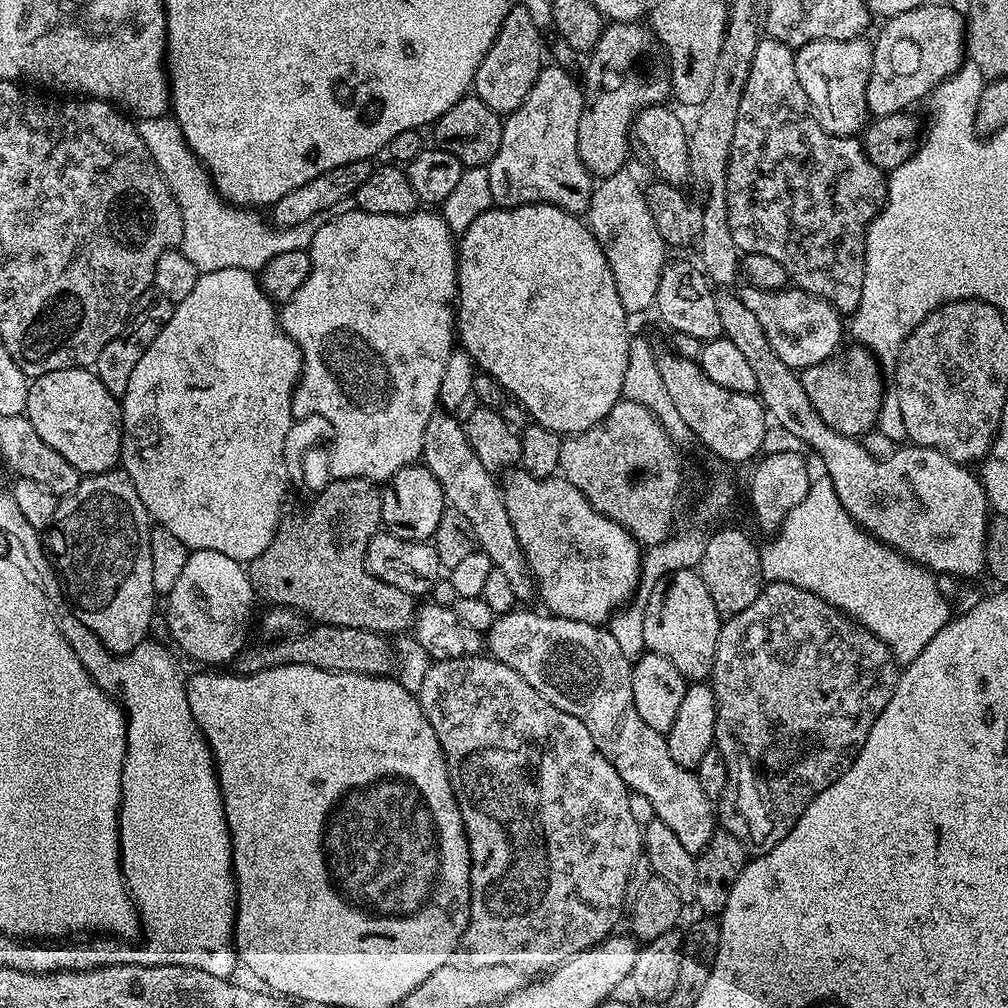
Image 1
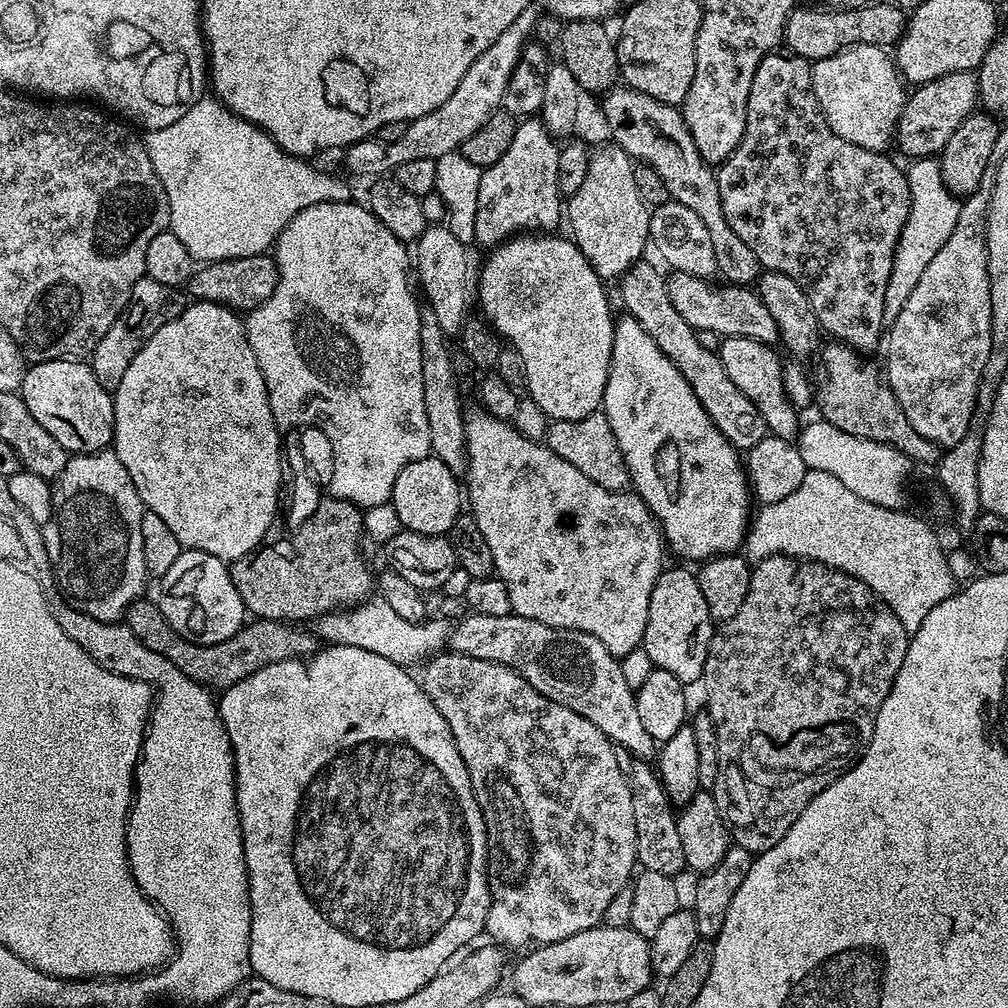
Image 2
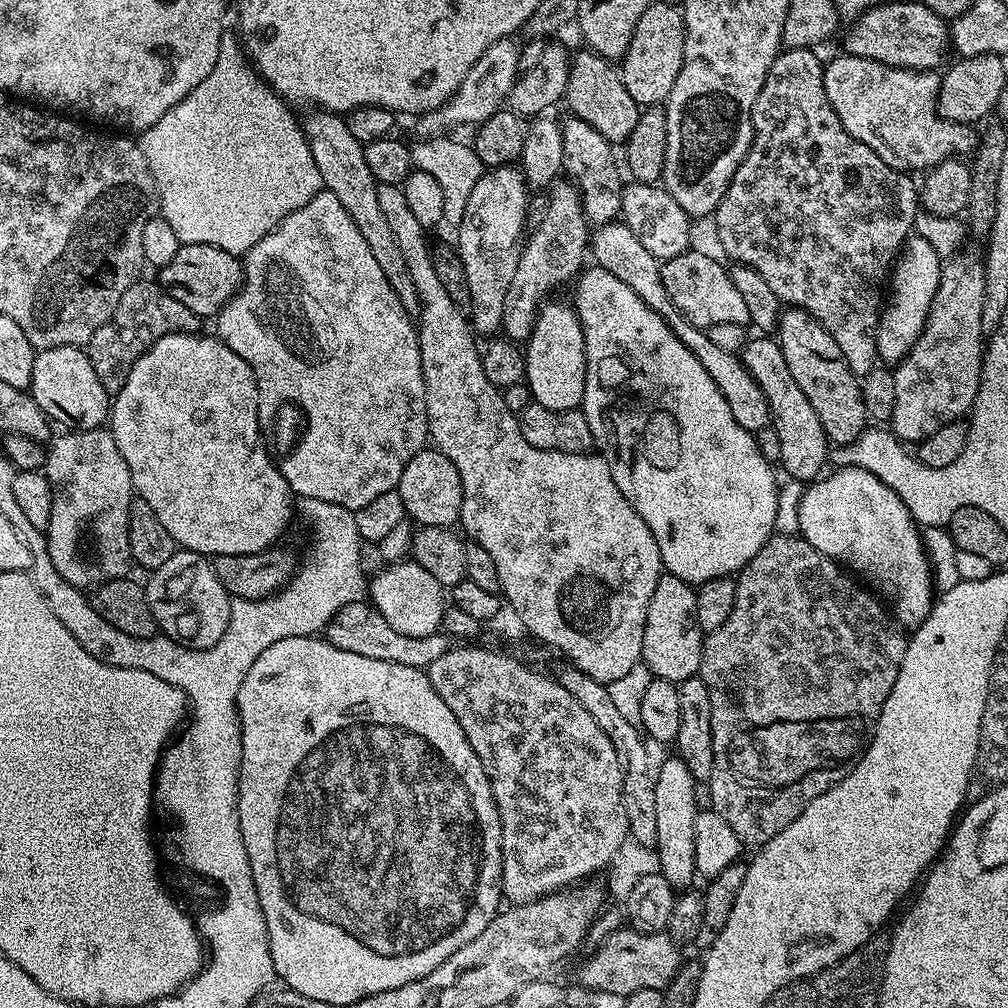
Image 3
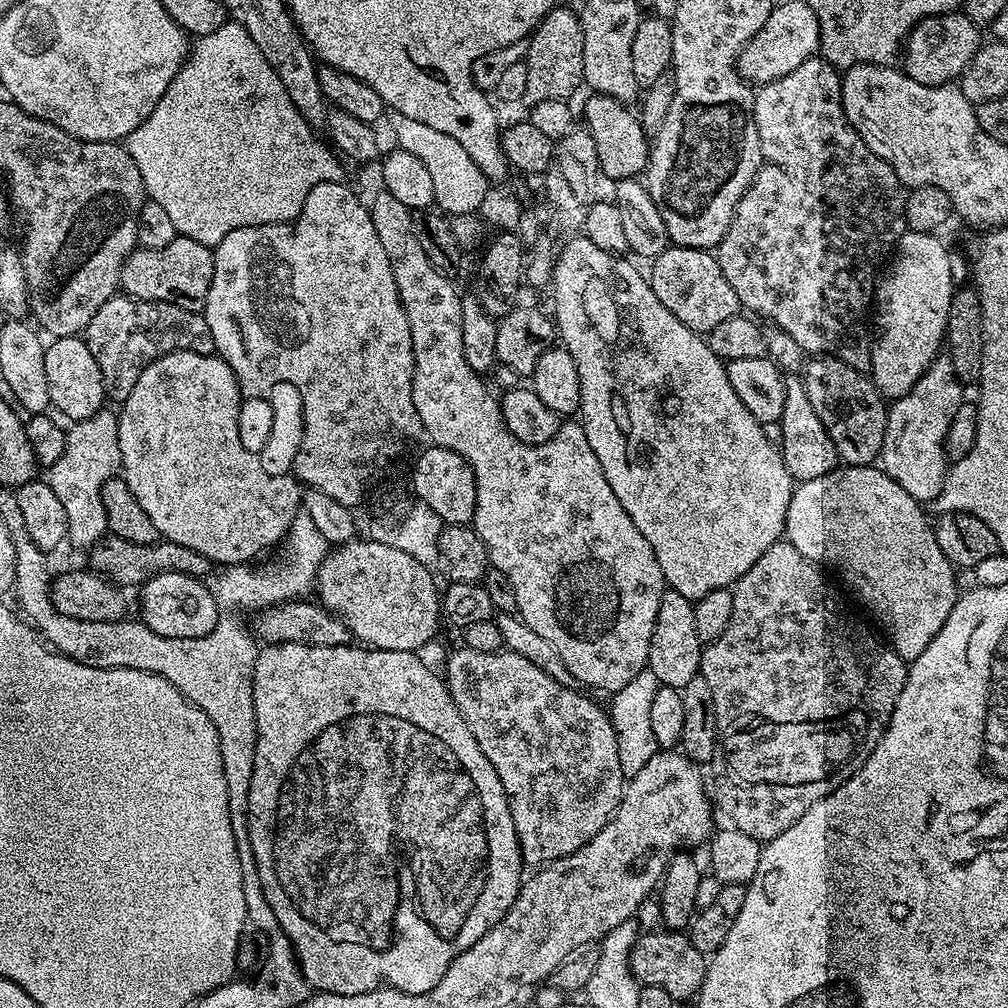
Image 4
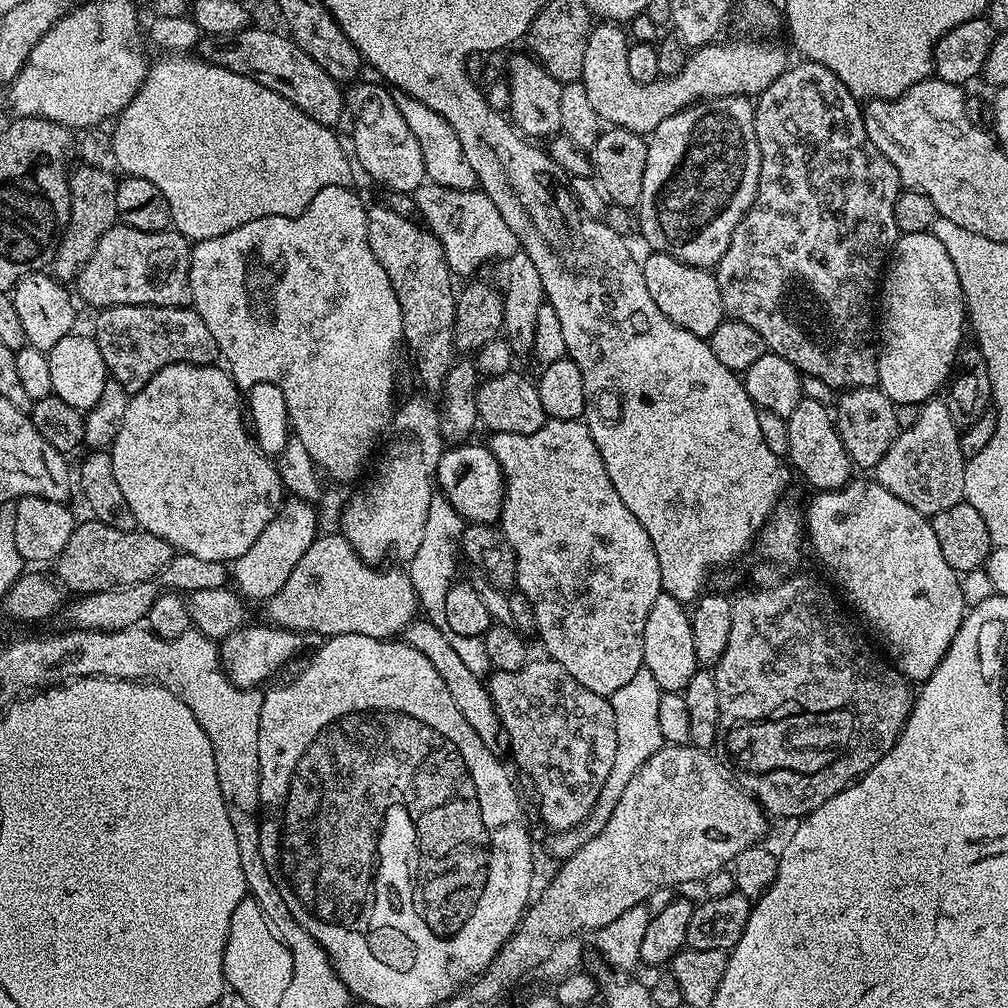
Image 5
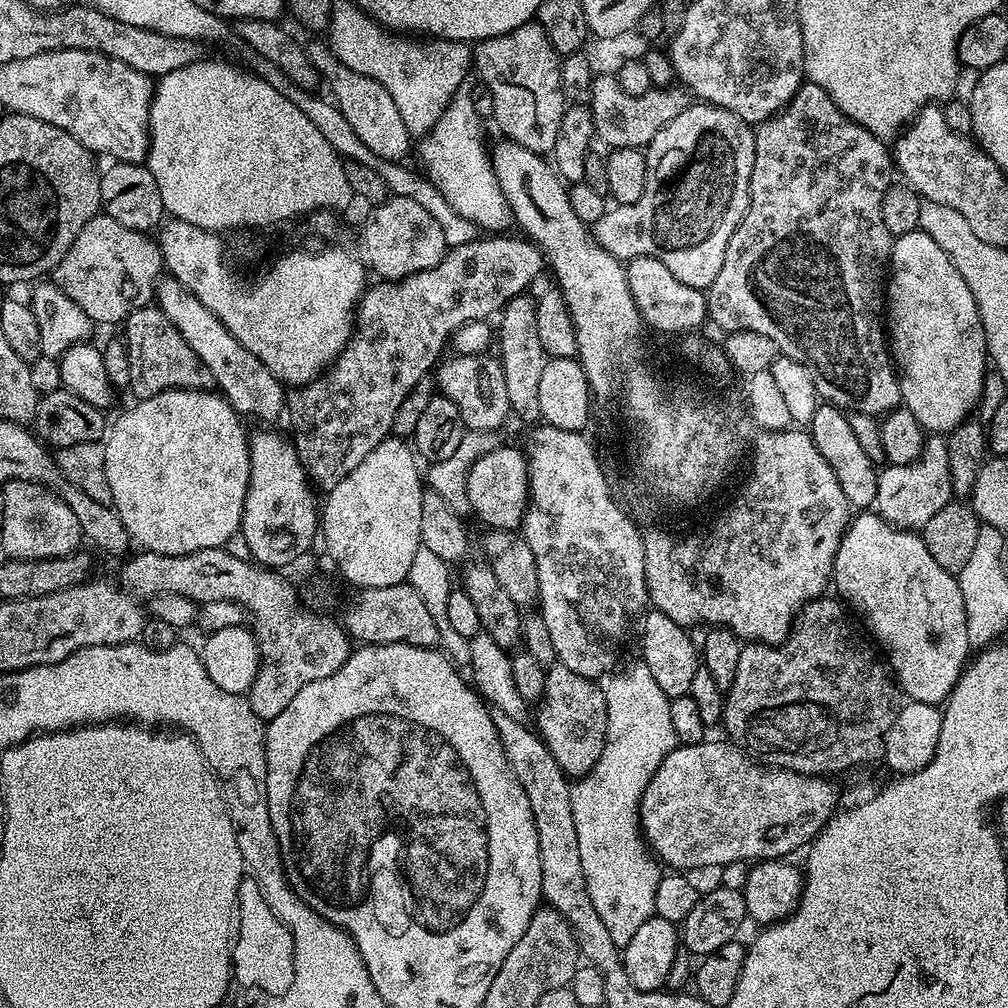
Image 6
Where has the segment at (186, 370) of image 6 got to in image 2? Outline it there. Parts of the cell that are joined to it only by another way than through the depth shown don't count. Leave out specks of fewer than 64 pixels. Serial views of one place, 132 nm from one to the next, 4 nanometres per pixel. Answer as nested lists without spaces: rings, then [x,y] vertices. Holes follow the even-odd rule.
[[[148,275],[134,282],[134,290],[124,307],[124,312],[116,319],[114,326],[110,326],[106,334],[102,334],[102,338],[92,347],[90,353],[90,367],[94,378],[98,378],[98,382],[107,392],[115,393],[118,382],[122,382],[122,377],[126,375],[126,366],[130,366],[134,354],[142,350],[145,342],[158,329],[166,326],[166,322],[182,314],[186,300],[183,300],[180,294],[182,294],[180,288],[162,286],[162,282],[154,282],[154,278]]]

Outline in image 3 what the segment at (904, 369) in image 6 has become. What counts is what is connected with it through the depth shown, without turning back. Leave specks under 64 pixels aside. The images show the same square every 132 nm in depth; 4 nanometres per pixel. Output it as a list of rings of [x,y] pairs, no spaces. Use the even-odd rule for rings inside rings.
[[[911,235],[904,242],[891,269],[890,287],[886,292],[886,303],[883,305],[878,330],[876,331],[876,355],[889,366],[895,366],[903,360],[905,354],[918,342],[922,330],[928,321],[930,306],[938,290],[941,253],[930,242],[918,235]]]

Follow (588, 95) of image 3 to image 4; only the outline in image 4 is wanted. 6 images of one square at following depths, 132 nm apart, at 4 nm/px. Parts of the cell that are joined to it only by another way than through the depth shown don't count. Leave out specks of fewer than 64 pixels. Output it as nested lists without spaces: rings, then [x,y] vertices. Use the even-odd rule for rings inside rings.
[[[599,94],[589,95],[589,100],[584,104],[584,120],[590,137],[594,140],[597,150],[598,168],[606,177],[619,182],[628,182],[645,171],[648,166],[648,154],[650,151],[650,136],[645,132],[644,125],[640,123],[640,117],[632,112],[627,103],[615,100],[609,96]]]

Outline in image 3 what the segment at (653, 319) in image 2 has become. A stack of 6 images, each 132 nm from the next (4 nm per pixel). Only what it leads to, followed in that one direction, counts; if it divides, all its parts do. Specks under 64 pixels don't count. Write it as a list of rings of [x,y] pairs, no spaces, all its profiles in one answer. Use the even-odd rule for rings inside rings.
[[[622,222],[599,225],[590,236],[590,256],[591,259],[596,259],[593,261],[599,267],[610,270],[610,274],[614,274],[618,282],[626,282],[626,286],[630,286],[630,290],[634,290],[634,294],[638,294],[638,298],[642,298],[642,302],[650,306],[650,310],[657,312],[668,323],[670,330],[674,330],[674,334],[684,343],[686,350],[690,350],[690,354],[694,354],[694,358],[702,362],[706,374],[714,378],[714,386],[722,390],[722,398],[726,398],[726,402],[730,405],[730,414],[734,414],[738,426],[753,434],[769,427],[766,394],[762,394],[758,382],[750,378],[750,370],[746,370],[743,359],[737,353],[714,346],[705,329],[693,326],[673,306],[670,302],[670,294],[666,294],[666,286],[662,286],[661,261],[656,260],[654,254],[650,254],[650,250],[646,250],[646,246],[638,242],[638,238],[634,238],[634,230],[630,230],[630,226]]]

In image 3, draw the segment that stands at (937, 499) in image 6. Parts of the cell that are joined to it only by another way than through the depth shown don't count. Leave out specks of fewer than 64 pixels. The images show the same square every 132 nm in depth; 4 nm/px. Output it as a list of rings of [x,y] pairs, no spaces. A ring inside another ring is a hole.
[[[960,252],[957,256],[952,256],[943,261],[940,269],[940,281],[938,290],[934,294],[934,302],[930,306],[930,314],[918,342],[914,342],[911,350],[905,354],[903,360],[895,365],[892,376],[892,424],[890,430],[895,434],[897,440],[901,442],[919,442],[926,439],[930,434],[934,434],[940,428],[942,422],[949,420],[958,420],[969,415],[972,403],[976,400],[976,395],[980,389],[980,371],[984,365],[984,350],[986,347],[986,333],[982,330],[982,321],[984,321],[984,291],[986,290],[986,274],[984,273],[985,261],[976,252]]]

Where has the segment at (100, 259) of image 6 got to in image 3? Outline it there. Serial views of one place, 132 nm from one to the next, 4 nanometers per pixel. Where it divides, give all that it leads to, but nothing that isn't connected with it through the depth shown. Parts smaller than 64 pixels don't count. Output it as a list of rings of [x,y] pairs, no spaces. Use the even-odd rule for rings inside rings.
[[[181,244],[178,254],[174,254],[174,259],[165,268],[159,269],[158,276],[170,298],[178,298],[182,306],[194,310],[194,314],[202,318],[212,318],[240,291],[244,283],[244,266],[241,257],[218,250],[218,246]]]

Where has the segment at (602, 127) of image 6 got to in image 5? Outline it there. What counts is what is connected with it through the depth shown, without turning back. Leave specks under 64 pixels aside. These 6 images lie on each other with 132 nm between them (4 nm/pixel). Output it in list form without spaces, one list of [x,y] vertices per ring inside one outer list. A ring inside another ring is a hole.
[[[600,22],[593,27],[586,42],[586,58],[582,58],[579,81],[585,84],[587,97],[605,125],[625,128],[643,137],[662,126],[666,118],[701,100],[731,96],[755,98],[790,67],[788,52],[778,41],[772,40],[776,38],[732,40],[729,44],[713,42],[695,49],[676,76],[643,84],[630,75],[626,63],[630,37],[620,28],[623,27],[616,22]]]

